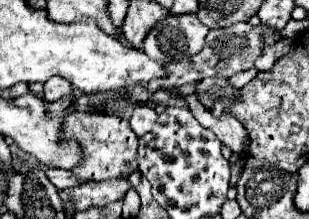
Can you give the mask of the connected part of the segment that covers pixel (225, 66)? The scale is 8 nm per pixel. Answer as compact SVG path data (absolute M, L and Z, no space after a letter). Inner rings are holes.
M236 23L232 27L222 27L222 29L212 29L208 35L206 35L206 43L202 47L202 51L194 57L188 57L188 59L182 59L180 63L174 63L172 67L166 67L168 69L168 79L156 79L156 81L150 81L148 85L136 85L134 93L128 93L130 99L134 101L148 101L150 95L154 91L158 91L160 87L180 87L184 83L196 83L196 81L202 81L206 77L232 77L240 71L246 71L250 67L254 67L256 59L260 57L262 49L266 47L264 43L264 37L266 35L278 35L280 37L280 31L272 29L272 27L266 27L266 25L252 25L252 23Z

